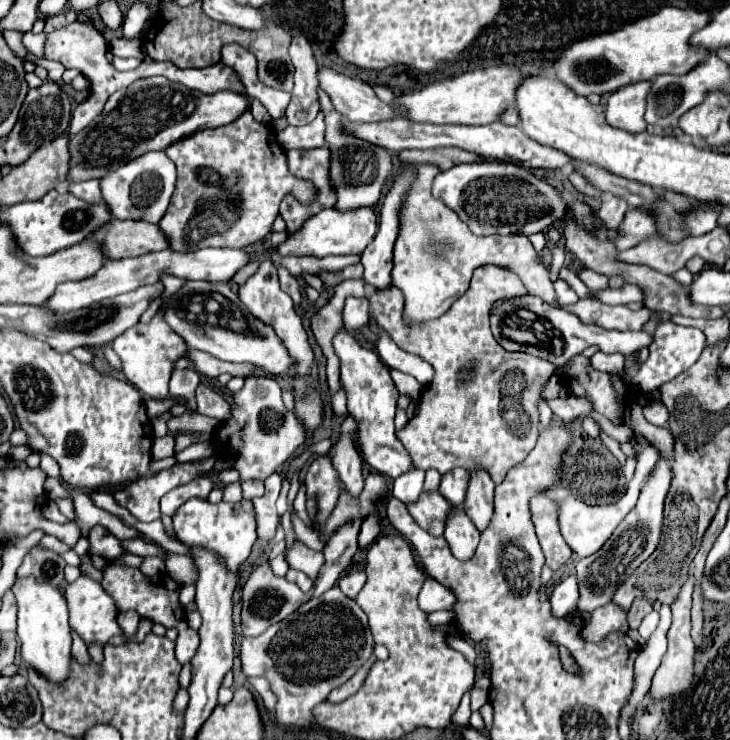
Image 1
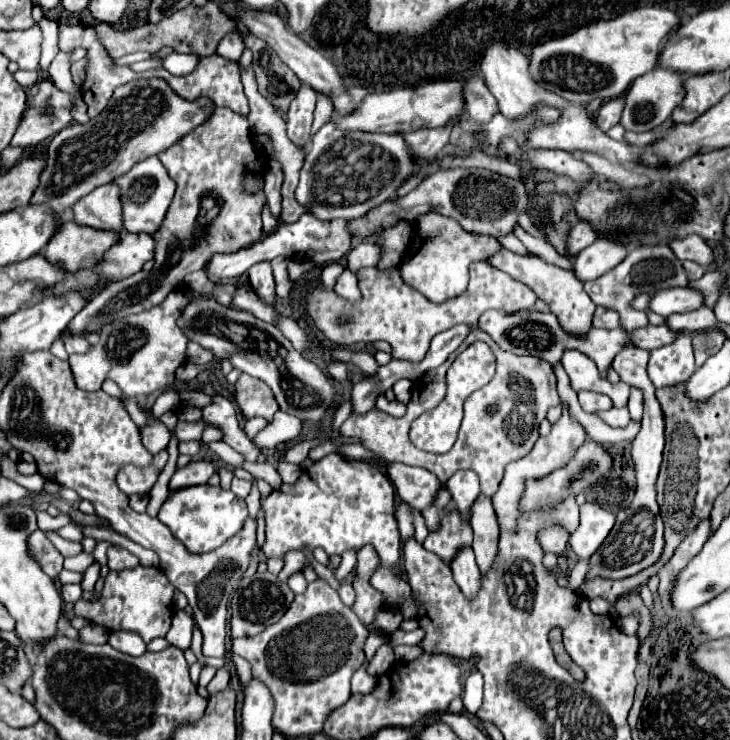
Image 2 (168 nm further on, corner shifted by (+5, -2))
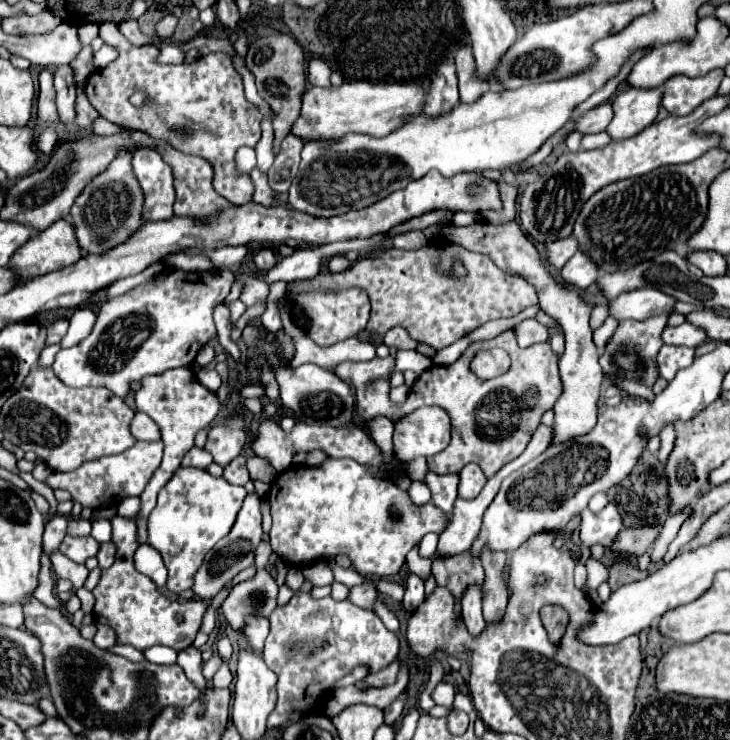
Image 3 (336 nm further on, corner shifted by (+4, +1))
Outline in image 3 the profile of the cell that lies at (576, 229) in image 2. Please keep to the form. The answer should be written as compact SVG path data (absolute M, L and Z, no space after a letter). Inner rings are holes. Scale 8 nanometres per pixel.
M568 237L568 239L562 239L562 241L554 241L550 245L546 245L546 261L548 265L556 267L556 269L562 269L562 265L578 251L576 247L576 239L574 237Z

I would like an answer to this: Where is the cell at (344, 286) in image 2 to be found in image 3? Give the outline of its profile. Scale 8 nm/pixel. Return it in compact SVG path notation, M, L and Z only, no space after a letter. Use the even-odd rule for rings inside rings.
M334 255L334 257L330 259L330 263L328 263L328 269L330 269L332 273L346 271L348 267L350 267L350 261L348 261L348 257L346 257L346 255Z

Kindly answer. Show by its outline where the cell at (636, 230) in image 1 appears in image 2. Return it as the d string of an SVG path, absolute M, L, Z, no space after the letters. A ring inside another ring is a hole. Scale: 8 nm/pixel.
M597 240L575 256L575 276L579 280L595 280L615 268L625 256L627 248L623 248L623 244L615 244L615 240Z

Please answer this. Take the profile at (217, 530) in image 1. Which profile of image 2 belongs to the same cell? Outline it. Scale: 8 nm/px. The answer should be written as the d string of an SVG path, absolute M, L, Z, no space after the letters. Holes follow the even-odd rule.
M209 484L191 486L177 492L169 492L169 498L159 510L159 520L171 528L173 536L179 538L189 552L211 552L211 548L219 548L231 536L243 528L243 520L247 520L247 504L237 498L233 492L223 490L221 486L211 488Z

